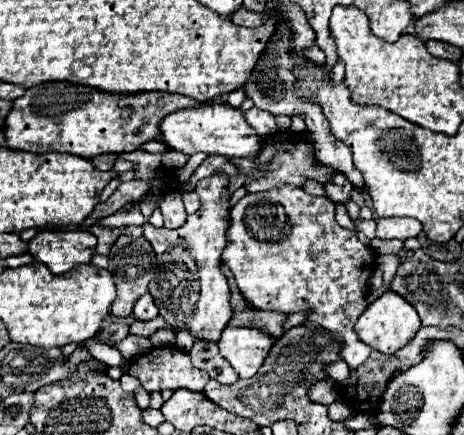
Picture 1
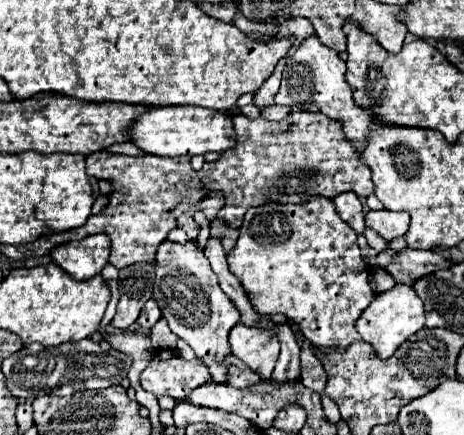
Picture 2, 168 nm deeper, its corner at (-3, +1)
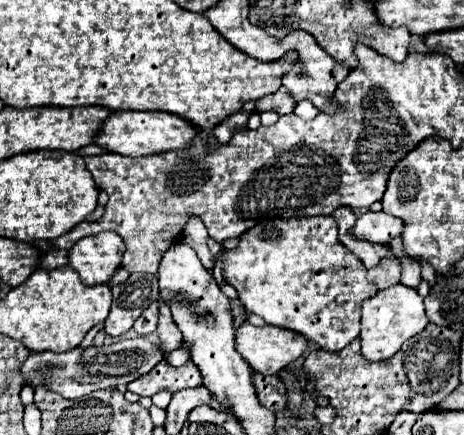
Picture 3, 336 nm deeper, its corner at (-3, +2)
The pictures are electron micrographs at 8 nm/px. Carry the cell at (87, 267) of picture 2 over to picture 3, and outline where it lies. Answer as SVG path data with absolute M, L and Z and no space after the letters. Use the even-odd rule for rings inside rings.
M114 232L86 236L70 248L70 266L88 286L106 284L120 268L124 250L124 240Z

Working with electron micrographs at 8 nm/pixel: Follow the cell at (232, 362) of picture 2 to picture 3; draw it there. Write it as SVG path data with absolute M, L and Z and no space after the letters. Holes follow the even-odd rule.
M254 374L254 386L262 406L266 406L272 412L286 410L286 386L280 382L278 376Z

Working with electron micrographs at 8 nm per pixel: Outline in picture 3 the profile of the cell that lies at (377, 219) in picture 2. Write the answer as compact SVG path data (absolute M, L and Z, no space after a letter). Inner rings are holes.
M368 210L354 224L354 234L360 240L380 242L380 244L388 244L392 238L400 236L402 230L404 230L404 222L386 212L370 212Z

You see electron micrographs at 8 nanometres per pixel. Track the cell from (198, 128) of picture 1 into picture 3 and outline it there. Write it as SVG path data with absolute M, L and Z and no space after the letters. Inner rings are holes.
M114 112L104 120L100 134L94 136L94 144L102 146L106 152L122 156L148 156L170 150L184 150L196 134L200 132L190 122L166 112Z

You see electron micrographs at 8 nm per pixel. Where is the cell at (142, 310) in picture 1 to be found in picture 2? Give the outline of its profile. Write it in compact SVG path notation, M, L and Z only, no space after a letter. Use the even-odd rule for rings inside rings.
M148 299L146 305L144 305L142 311L140 311L138 323L140 323L144 329L150 329L158 319L160 319L160 309L158 309L158 305L156 305L154 299Z

